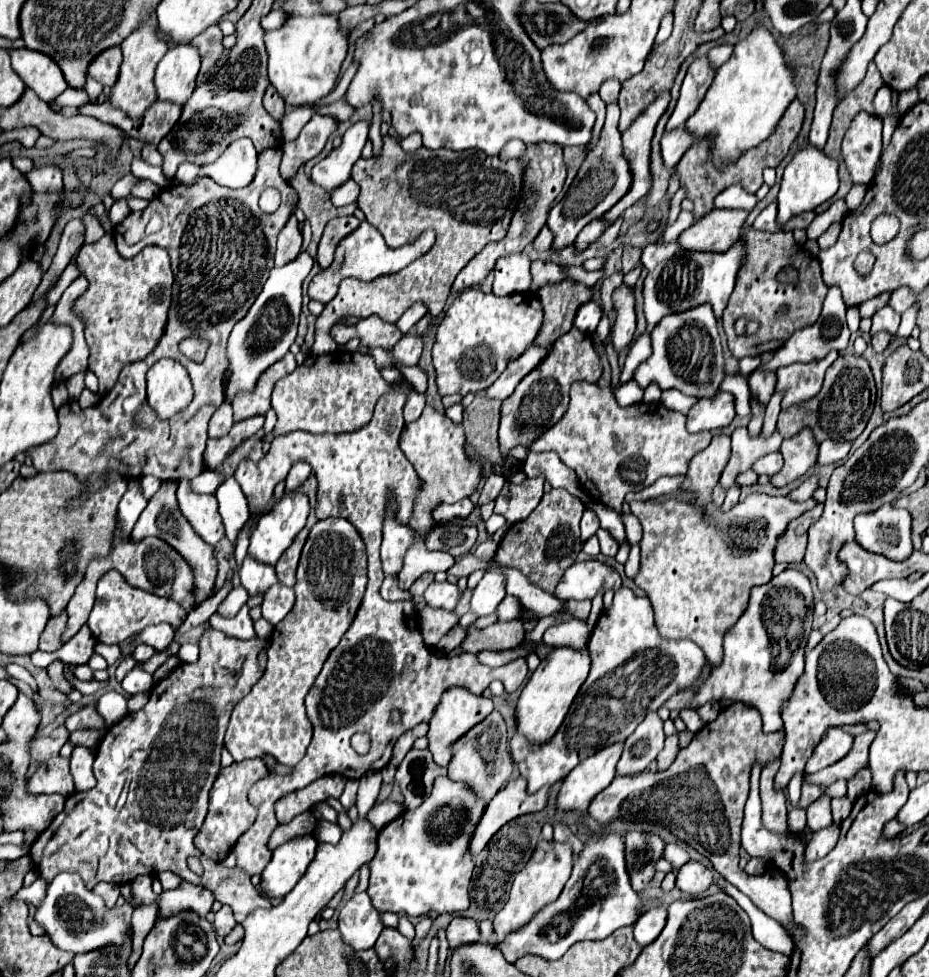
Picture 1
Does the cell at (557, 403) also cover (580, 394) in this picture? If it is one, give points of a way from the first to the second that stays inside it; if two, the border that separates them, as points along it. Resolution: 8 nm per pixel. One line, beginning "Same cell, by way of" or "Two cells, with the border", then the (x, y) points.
Two cells, with the border (538, 438), (547, 429), (555, 426), (555, 423), (558, 423), (567, 412), (570, 403), (570, 388), (574, 382), (582, 380), (597, 382)

